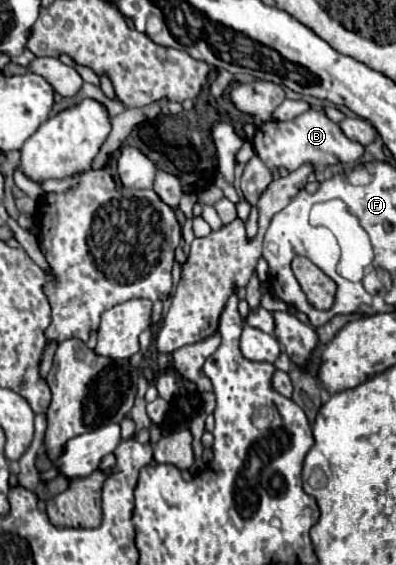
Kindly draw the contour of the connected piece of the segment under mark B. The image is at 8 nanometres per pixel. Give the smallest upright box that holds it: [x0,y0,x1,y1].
[252,110,364,172]

